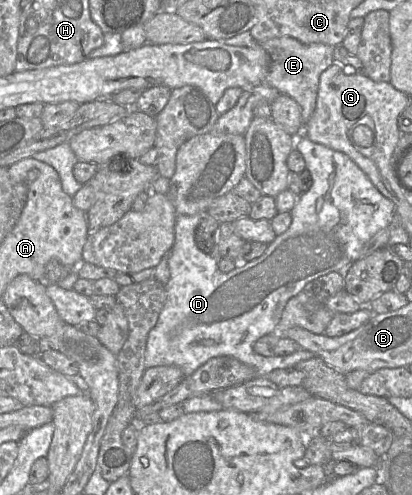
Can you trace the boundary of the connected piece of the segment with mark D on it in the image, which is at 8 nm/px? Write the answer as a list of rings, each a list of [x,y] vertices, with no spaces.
[[[304,134],[293,137],[293,148],[302,154],[313,184],[307,192],[298,196],[290,213],[292,221],[289,228],[277,235],[261,256],[248,262],[235,261],[235,268],[223,273],[218,268],[216,258],[202,252],[195,242],[195,230],[204,214],[177,216],[174,244],[168,258],[170,279],[165,285],[166,302],[156,325],[148,333],[146,369],[176,366],[182,370],[184,377],[188,377],[208,360],[228,356],[252,367],[257,376],[266,376],[276,369],[294,368],[299,362],[317,357],[303,349],[286,356],[265,357],[257,354],[253,345],[259,338],[278,332],[277,325],[287,302],[304,291],[308,283],[331,272],[339,272],[344,277],[347,267],[359,259],[365,243],[394,221],[395,205],[377,190],[346,154],[315,143]]]

